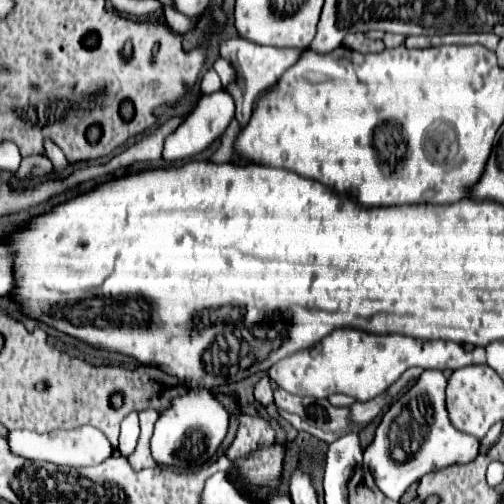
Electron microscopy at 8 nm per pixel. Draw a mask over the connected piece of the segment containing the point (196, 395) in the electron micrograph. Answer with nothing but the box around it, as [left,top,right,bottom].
[150,387,230,467]

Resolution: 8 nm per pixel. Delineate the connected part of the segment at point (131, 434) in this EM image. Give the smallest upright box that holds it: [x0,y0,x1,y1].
[120,411,140,455]

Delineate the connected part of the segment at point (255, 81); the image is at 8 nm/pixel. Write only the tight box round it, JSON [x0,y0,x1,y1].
[220,37,300,127]

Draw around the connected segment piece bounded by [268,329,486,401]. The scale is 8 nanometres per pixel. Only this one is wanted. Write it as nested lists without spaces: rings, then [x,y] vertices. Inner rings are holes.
[[[338,329],[324,337],[312,349],[294,353],[270,367],[270,379],[292,395],[324,393],[324,397],[342,393],[356,401],[370,401],[384,393],[406,369],[460,369],[464,365],[484,365],[486,349],[476,347],[466,353],[462,345],[454,341],[420,341],[402,335],[370,335],[356,329]]]

